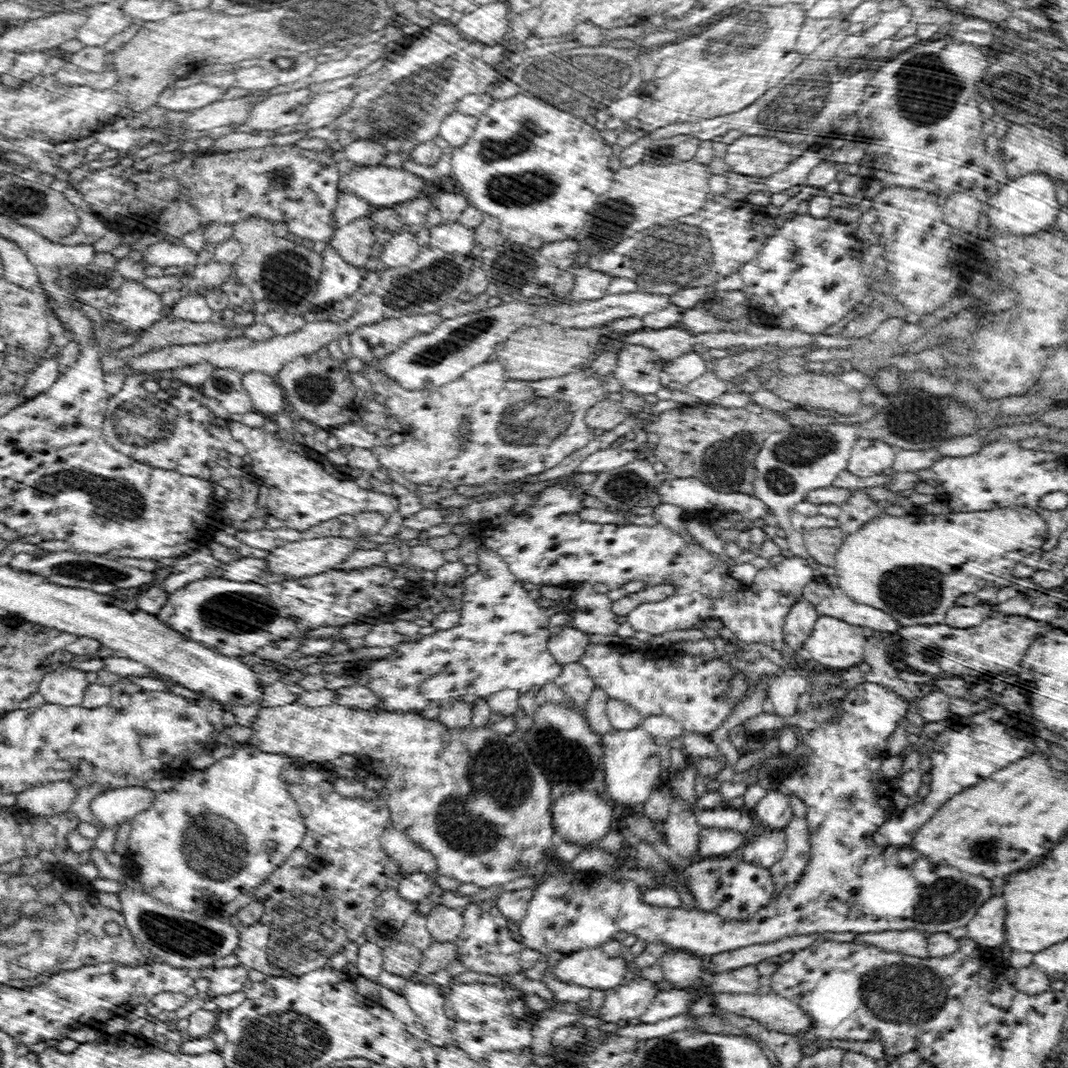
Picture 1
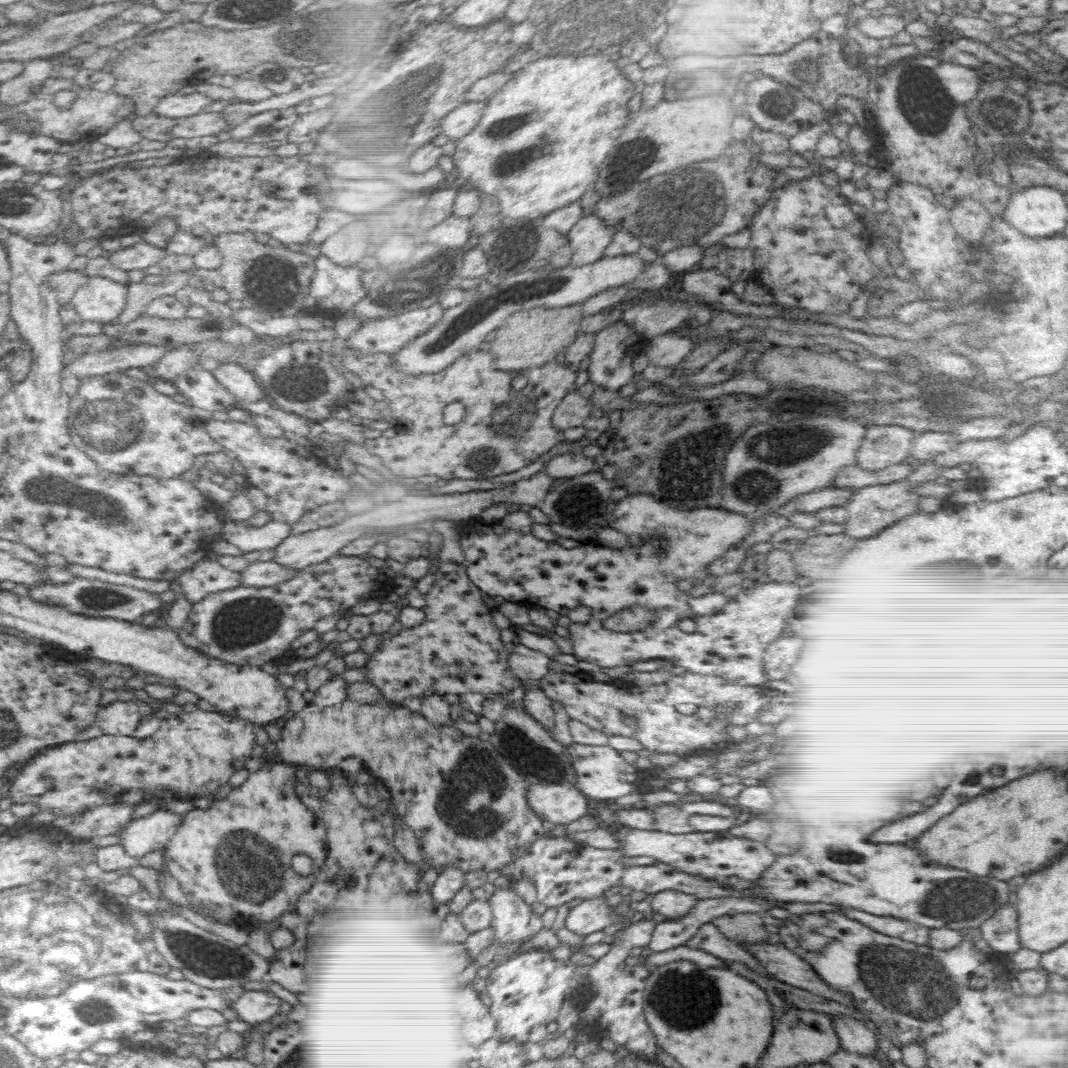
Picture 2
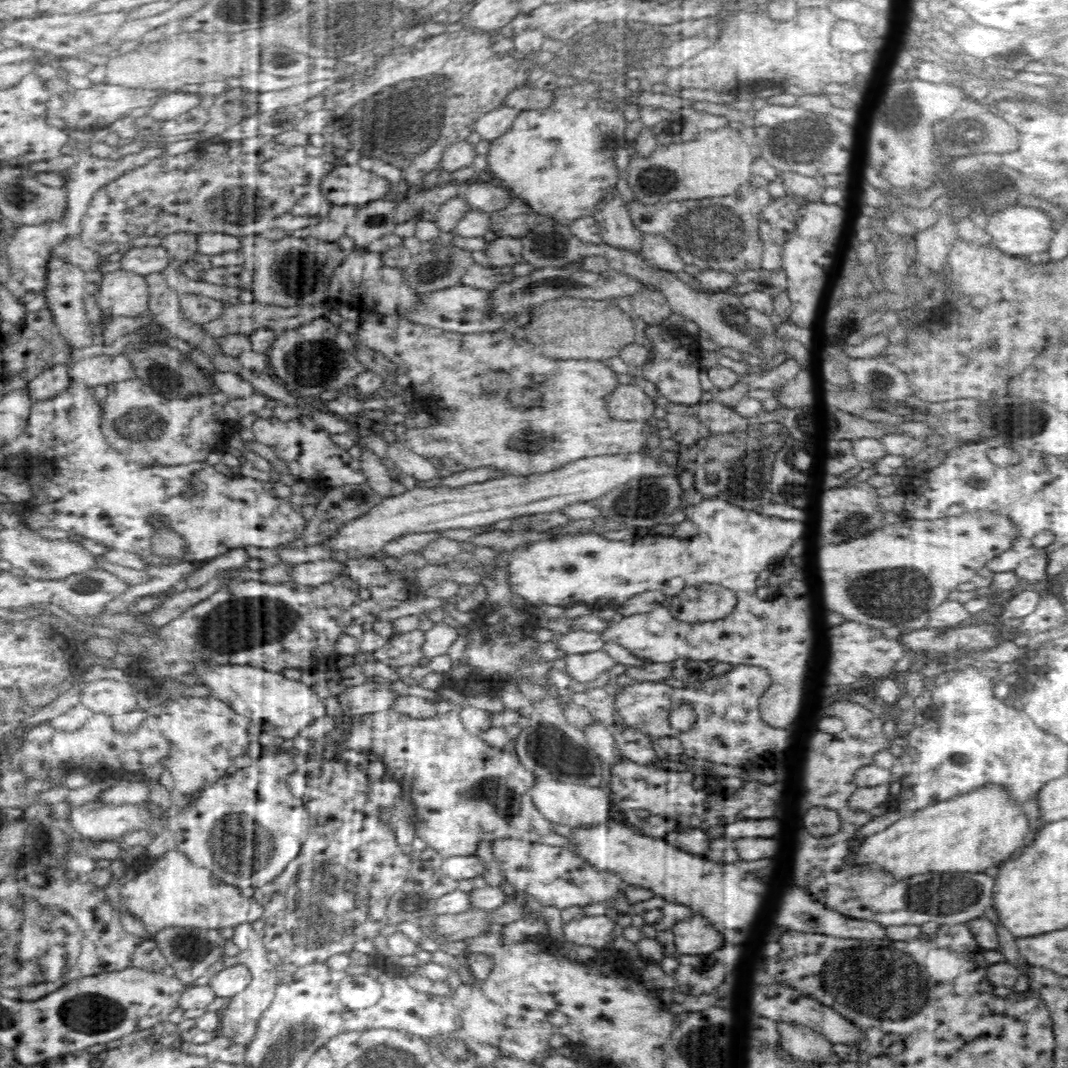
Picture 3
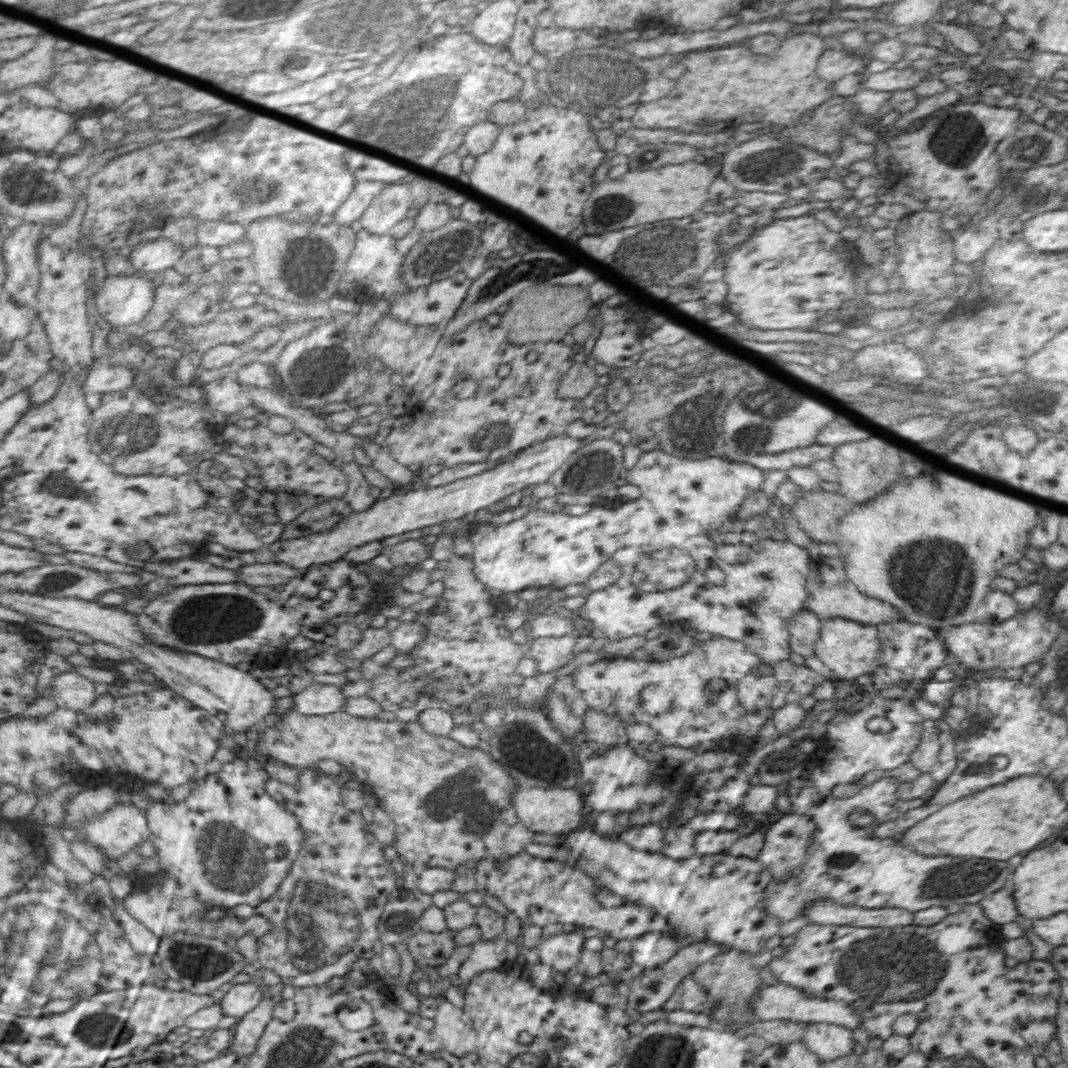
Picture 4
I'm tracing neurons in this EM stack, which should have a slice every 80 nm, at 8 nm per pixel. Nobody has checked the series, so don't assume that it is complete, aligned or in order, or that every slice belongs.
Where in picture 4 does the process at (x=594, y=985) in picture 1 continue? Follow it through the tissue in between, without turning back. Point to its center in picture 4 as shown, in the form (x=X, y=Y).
(x=563, y=953)

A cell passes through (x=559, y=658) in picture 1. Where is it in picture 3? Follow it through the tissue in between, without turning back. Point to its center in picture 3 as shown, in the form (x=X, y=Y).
(x=583, y=669)

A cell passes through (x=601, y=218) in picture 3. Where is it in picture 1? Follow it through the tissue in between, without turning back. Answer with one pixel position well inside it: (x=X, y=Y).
(x=591, y=286)

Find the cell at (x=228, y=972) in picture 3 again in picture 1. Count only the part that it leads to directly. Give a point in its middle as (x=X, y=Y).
(x=221, y=982)

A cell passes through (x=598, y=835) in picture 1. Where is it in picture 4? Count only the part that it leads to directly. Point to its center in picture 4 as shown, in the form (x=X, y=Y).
(x=555, y=812)

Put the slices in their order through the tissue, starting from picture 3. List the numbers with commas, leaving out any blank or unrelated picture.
3, 4, 2, 1

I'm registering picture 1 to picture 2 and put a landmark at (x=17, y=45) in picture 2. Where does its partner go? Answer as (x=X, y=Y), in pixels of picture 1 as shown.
(x=11, y=41)

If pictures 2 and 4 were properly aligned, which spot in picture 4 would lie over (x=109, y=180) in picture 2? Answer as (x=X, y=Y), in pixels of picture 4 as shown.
(x=122, y=164)

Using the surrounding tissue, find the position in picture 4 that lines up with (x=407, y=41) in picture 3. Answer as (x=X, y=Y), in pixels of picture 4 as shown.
(x=416, y=41)

